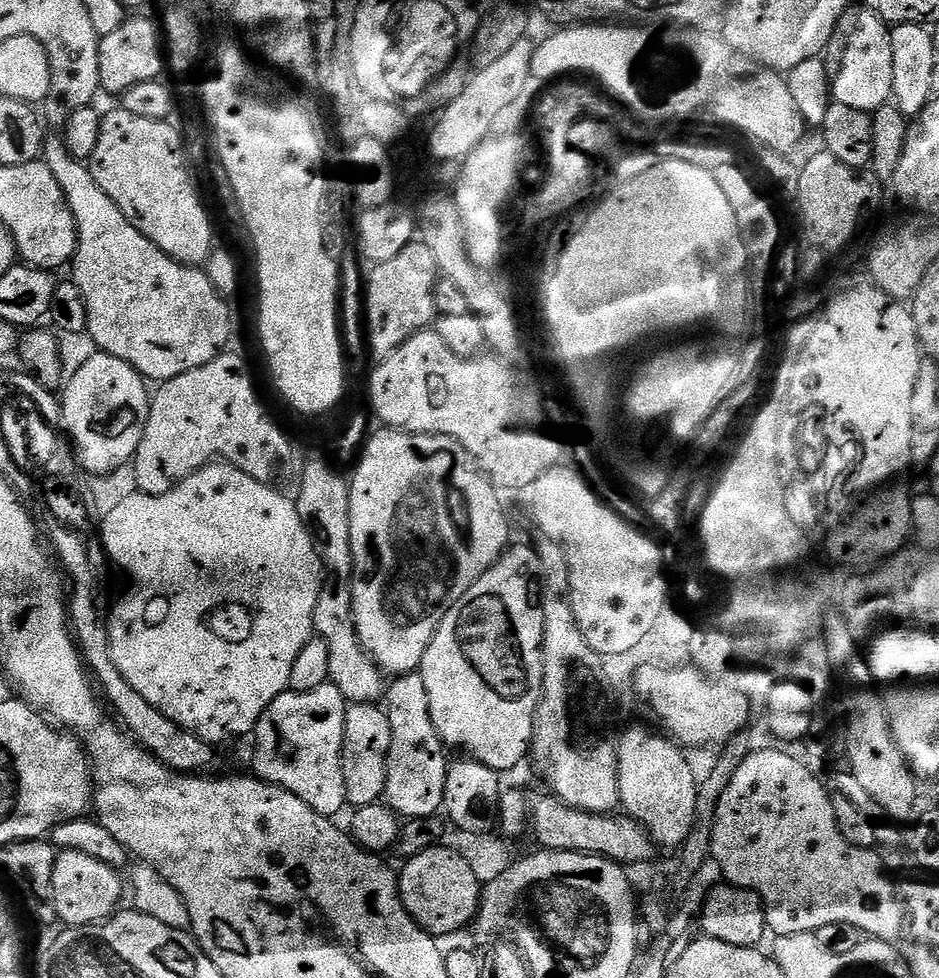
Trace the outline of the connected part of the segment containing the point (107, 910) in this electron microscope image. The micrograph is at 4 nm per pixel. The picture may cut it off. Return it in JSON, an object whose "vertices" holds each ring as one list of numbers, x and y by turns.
{"vertices":[[60,852,54,866,52,893,56,915,61,925,84,928,88,924,99,924,117,911,120,895,125,895,126,884,120,881,121,873,115,868,98,862,81,852]]}

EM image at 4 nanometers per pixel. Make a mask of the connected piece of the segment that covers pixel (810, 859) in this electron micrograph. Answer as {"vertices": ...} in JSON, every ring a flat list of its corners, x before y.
{"vertices":[[773,747,764,749,761,752,752,752,742,761,741,765,734,770,733,776,729,780,724,793,721,794,720,800,717,802,716,814,712,819,711,834,711,859,716,859,716,864,720,867,720,872,724,875,723,879,727,883,737,888,748,888,751,892,756,892,760,896,760,901,764,904,764,923,767,931,773,937,789,936,790,934,802,934,803,932,817,932,822,930,822,926,831,926,834,922,846,922,846,926,858,926,858,930,863,932,865,937,874,940,886,940,896,942,900,932,905,931,906,917,904,908,901,907,897,891,894,884,888,881,888,876,884,873,884,868,880,865,880,860,869,849,864,846,849,844,844,839,844,833,839,824,836,822,836,811,832,805,833,797,830,795,829,789,811,772,813,769,809,767,803,759,795,760,792,756,787,756,784,752,776,752]]}

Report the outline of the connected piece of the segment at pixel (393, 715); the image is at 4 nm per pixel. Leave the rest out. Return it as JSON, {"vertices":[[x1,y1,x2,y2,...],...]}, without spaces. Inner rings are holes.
{"vertices":[[419,671,409,672,407,676,395,677,387,685,382,697,382,707,387,712,390,722,390,750,386,766,383,803,405,821,435,816,444,807,444,791,450,760,449,757,444,757,446,746,434,730,434,722,430,718,430,698,426,694,426,686,422,682]]}

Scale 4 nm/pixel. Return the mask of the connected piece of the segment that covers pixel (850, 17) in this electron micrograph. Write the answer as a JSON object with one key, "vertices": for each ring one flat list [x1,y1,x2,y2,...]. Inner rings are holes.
{"vertices":[[848,7,842,18,838,18,838,26,834,26,834,34,822,56,828,68,833,101,869,114,885,107,893,99,893,55,889,25,874,10]]}

